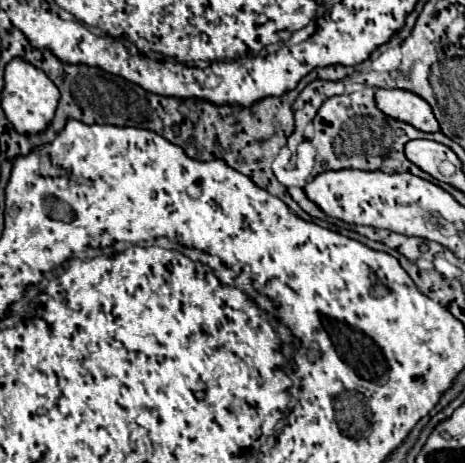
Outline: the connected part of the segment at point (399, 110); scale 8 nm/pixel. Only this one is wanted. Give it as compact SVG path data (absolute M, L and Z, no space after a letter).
M378 88L376 90L376 104L386 116L392 116L400 122L412 124L418 130L424 130L424 132L438 132L440 130L438 120L434 118L430 104L426 104L426 100L422 100L414 92Z

